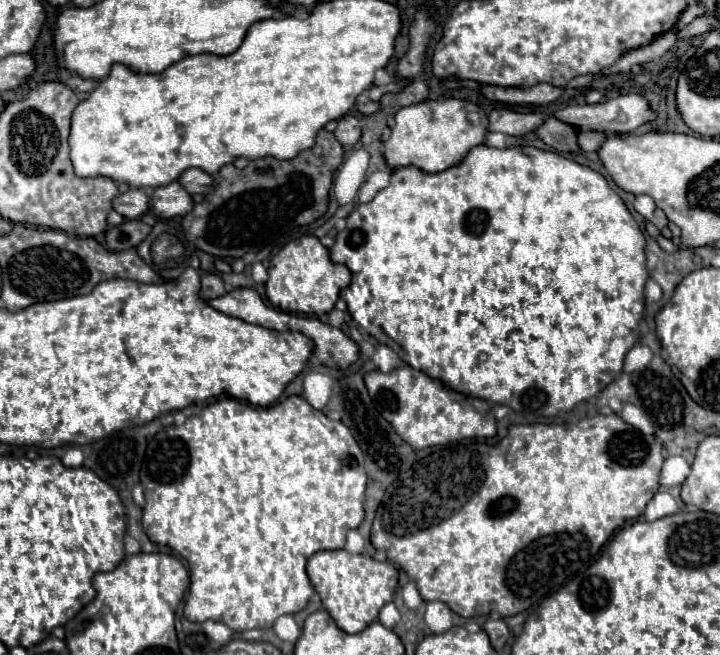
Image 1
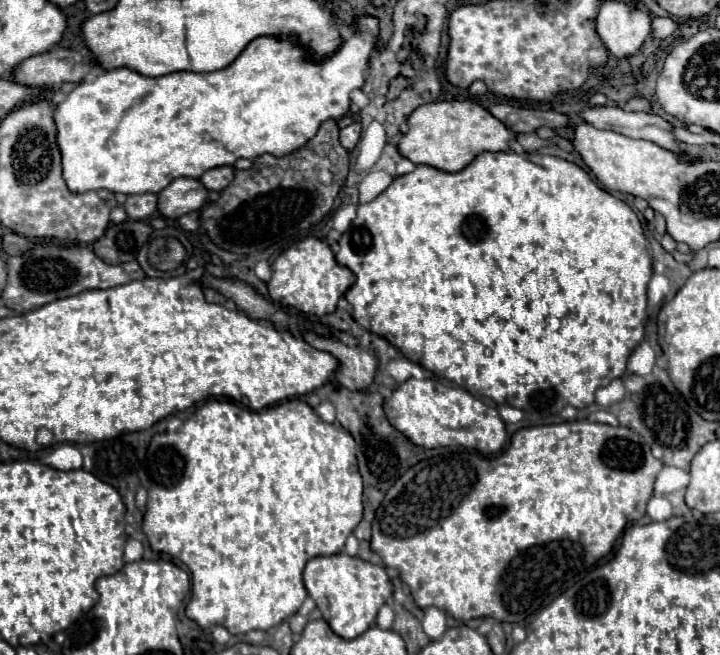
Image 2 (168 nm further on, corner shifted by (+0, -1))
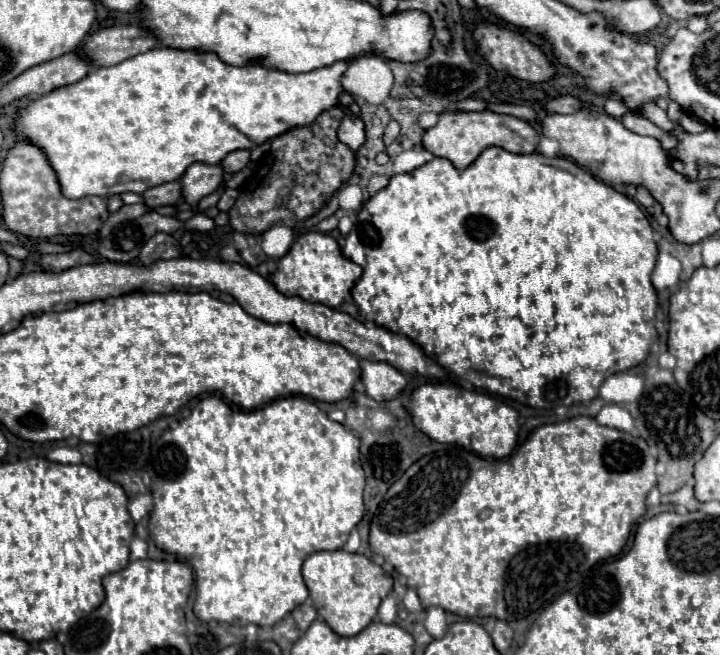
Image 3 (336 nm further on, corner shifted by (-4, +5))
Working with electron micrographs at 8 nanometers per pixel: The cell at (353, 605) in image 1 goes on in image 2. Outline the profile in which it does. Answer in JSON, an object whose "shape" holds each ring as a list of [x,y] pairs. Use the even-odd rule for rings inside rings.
{"shape":[[[346,552],[332,556],[316,556],[308,560],[304,568],[304,586],[310,598],[316,602],[322,618],[342,638],[356,638],[366,632],[380,610],[380,606],[392,598],[392,582],[384,566],[370,564],[362,558],[348,556]]]}

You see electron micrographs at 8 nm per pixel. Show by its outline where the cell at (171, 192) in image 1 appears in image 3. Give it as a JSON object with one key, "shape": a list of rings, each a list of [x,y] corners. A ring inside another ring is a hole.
{"shape":[[[194,162],[184,176],[180,178],[182,184],[182,194],[190,204],[196,204],[200,198],[212,194],[220,182],[222,182],[224,170],[220,164],[204,164],[204,162]]]}

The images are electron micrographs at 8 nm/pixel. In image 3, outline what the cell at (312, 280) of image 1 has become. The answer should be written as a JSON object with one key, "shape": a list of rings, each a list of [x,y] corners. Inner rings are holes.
{"shape":[[[306,232],[280,258],[270,280],[286,296],[300,296],[308,302],[320,302],[324,306],[338,308],[350,294],[360,274],[362,268],[356,266],[352,260],[344,258],[338,242],[330,234]]]}

